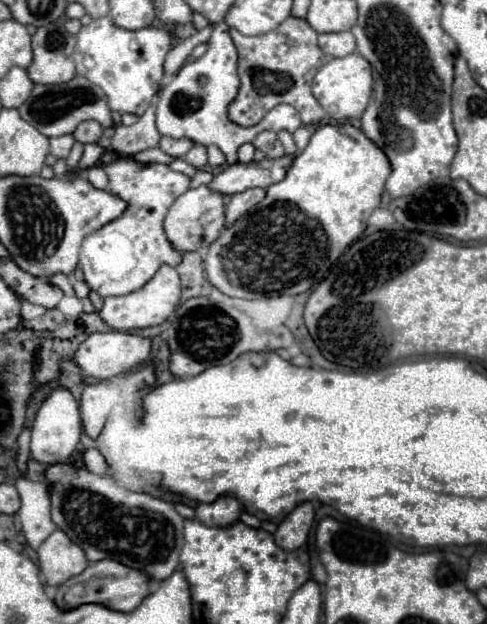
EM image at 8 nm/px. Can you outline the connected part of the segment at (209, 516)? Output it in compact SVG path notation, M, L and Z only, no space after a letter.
M219 498L219 502L197 506L197 520L205 526L227 528L239 520L239 514L241 506L235 502L235 498Z

